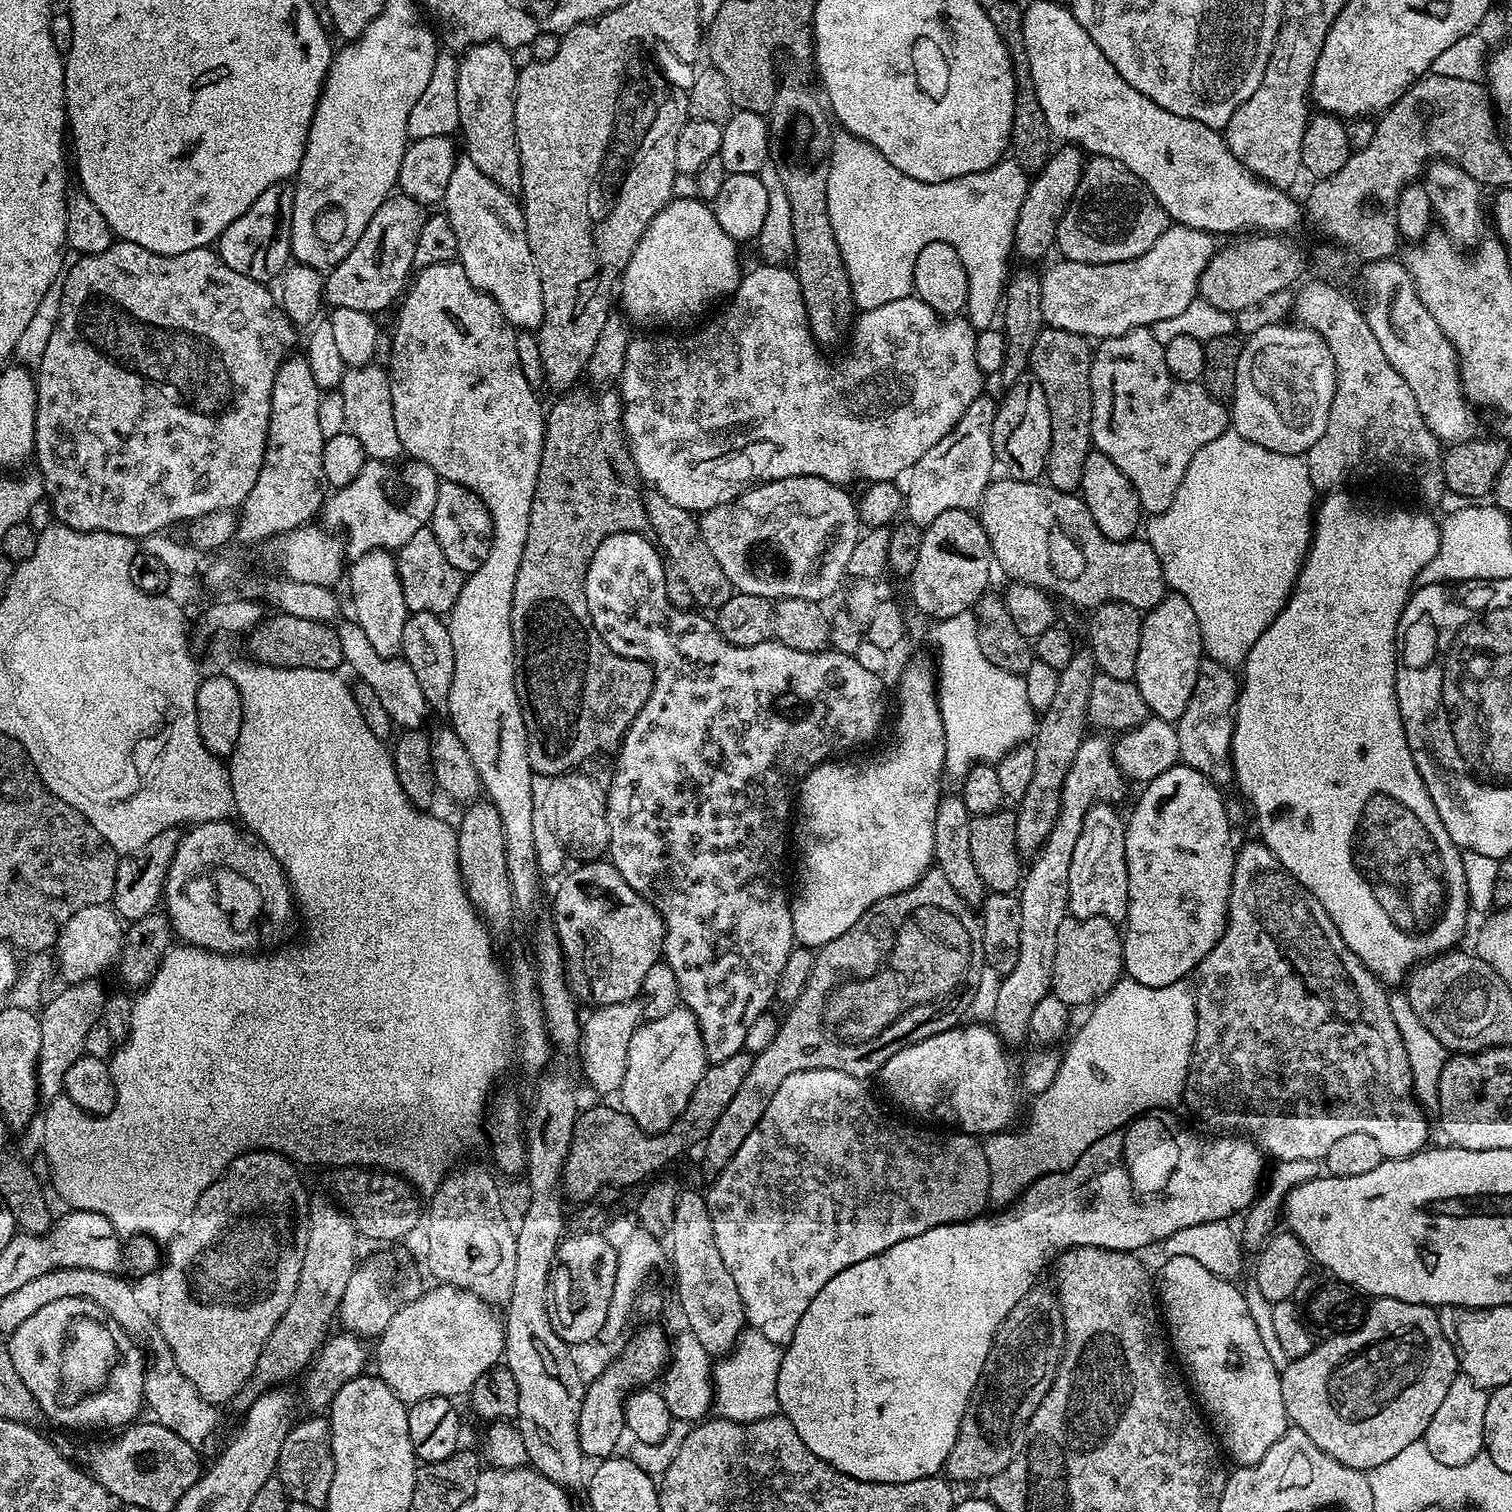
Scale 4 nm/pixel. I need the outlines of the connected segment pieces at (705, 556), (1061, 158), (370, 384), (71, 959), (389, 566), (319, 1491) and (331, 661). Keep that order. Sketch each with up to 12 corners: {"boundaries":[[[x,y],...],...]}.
{"boundaries":[[[661,492],[642,499],[651,535],[693,605],[734,595],[699,519]],[[1060,146],[1031,177],[1012,243],[1024,262],[1053,251],[1086,156]],[[349,367],[338,391],[347,431],[370,460],[405,455],[390,376]],[[108,904],[86,906],[54,945],[65,985],[103,977],[124,951]],[[395,555],[357,557],[355,623],[379,655],[402,653],[410,613]],[[297,1419],[276,1476],[289,1501],[328,1507],[334,1482],[332,1425]],[[283,614],[247,633],[247,655],[279,668],[337,671],[332,624]]]}

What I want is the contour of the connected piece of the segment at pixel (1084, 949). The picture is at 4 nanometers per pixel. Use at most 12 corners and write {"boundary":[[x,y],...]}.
{"boundary":[[1104,916],[1058,926],[1051,995],[1095,1005],[1122,979],[1122,932]]}

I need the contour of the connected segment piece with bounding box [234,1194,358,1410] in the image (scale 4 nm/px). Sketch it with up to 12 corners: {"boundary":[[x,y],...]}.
{"boundary":[[309,1199],[306,1254],[254,1374],[247,1410],[312,1364],[358,1265],[356,1225]]}

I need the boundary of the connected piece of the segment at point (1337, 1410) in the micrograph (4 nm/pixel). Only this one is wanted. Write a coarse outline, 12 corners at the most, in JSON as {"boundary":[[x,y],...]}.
{"boundary":[[1377,1296],[1281,1371],[1289,1421],[1369,1470],[1460,1372],[1431,1304]]}

